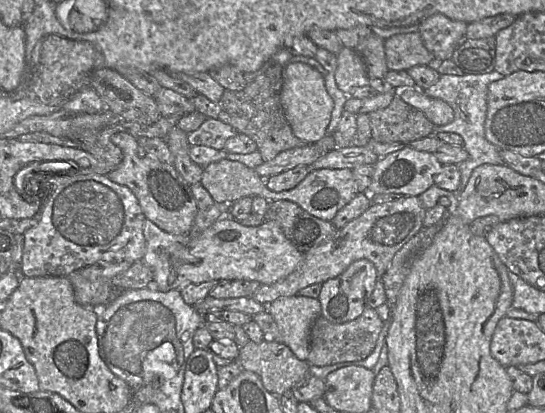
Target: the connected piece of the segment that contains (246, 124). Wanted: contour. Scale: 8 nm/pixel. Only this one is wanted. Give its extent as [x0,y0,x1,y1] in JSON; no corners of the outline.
[218,64,308,162]

